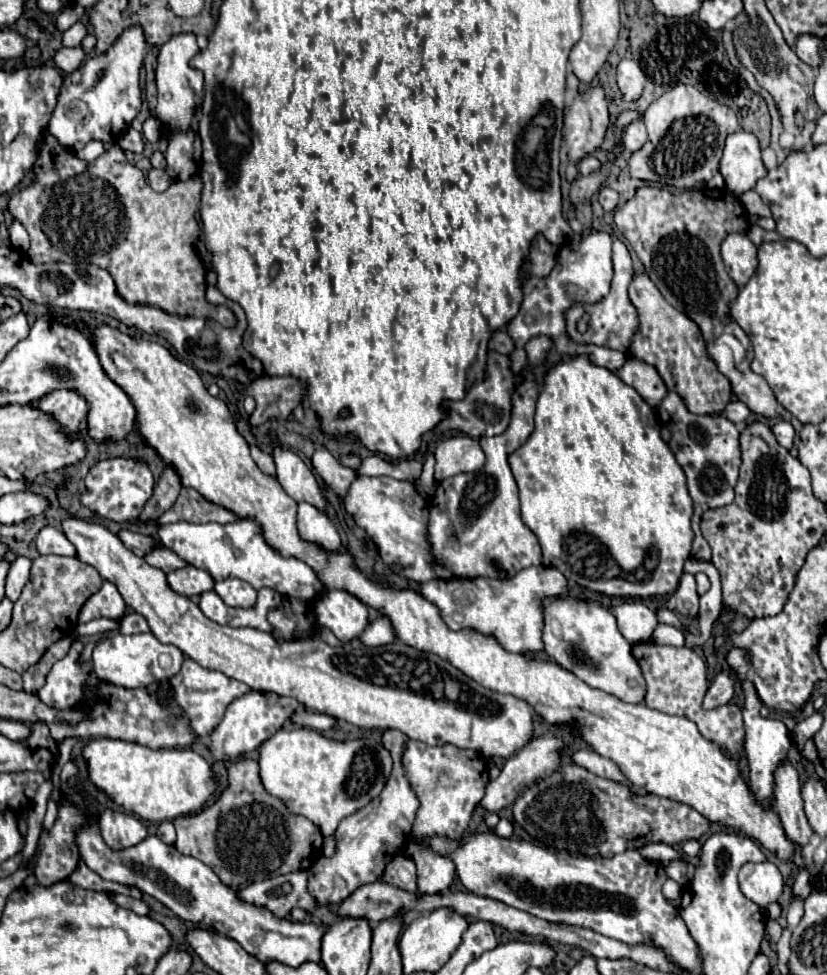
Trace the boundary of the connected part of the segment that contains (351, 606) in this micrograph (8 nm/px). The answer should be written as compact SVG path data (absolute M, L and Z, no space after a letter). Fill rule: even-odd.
M330 591L316 603L316 617L322 627L328 627L340 641L358 639L368 625L368 609L346 591Z

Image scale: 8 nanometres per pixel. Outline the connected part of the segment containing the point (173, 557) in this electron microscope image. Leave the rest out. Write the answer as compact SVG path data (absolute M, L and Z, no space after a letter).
M158 543L158 547L154 547L154 551L150 551L150 555L144 555L144 559L146 559L148 565L158 567L164 573L170 573L174 569L186 567L186 561L182 561L174 551L170 551L168 547L164 547L160 543Z

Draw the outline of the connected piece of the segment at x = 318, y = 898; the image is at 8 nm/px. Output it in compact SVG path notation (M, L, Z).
M388 729L384 733L382 743L392 753L392 759L394 759L394 771L392 771L386 787L364 809L346 817L338 825L336 837L334 837L336 839L334 855L318 859L318 863L314 863L314 867L310 869L308 891L310 891L310 897L320 907L340 903L348 895L352 895L352 891L356 891L358 887L378 881L382 877L388 861L398 853L398 847L402 847L402 843L406 841L406 837L412 829L414 817L416 817L416 809L420 805L418 797L414 795L414 791L410 789L410 785L404 777L404 769L400 763L406 741L408 741L408 737L396 729Z

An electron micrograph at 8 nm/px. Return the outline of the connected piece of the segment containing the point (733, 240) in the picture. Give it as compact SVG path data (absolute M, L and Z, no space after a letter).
M732 233L722 243L722 259L730 279L744 287L752 273L756 271L756 245L744 233Z

